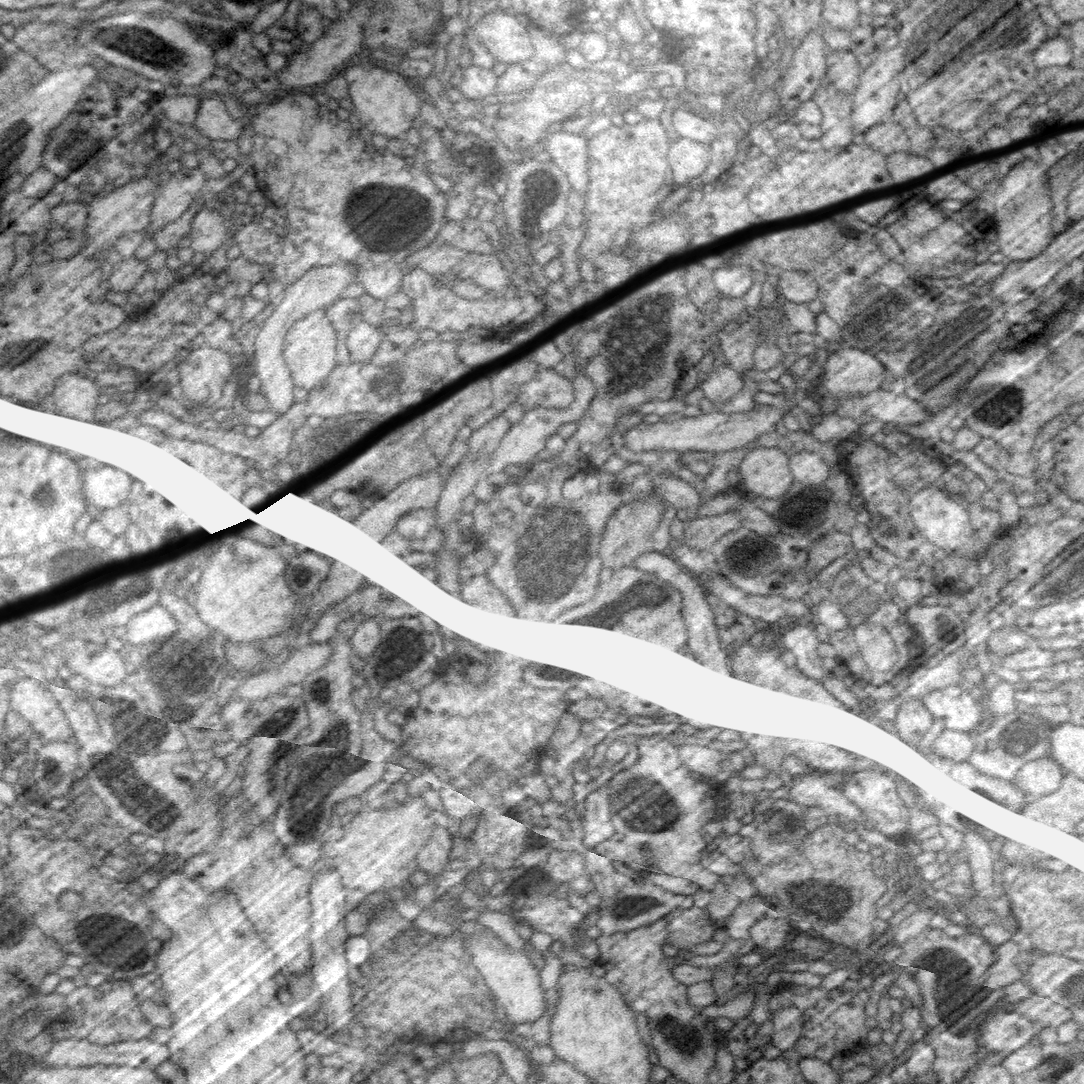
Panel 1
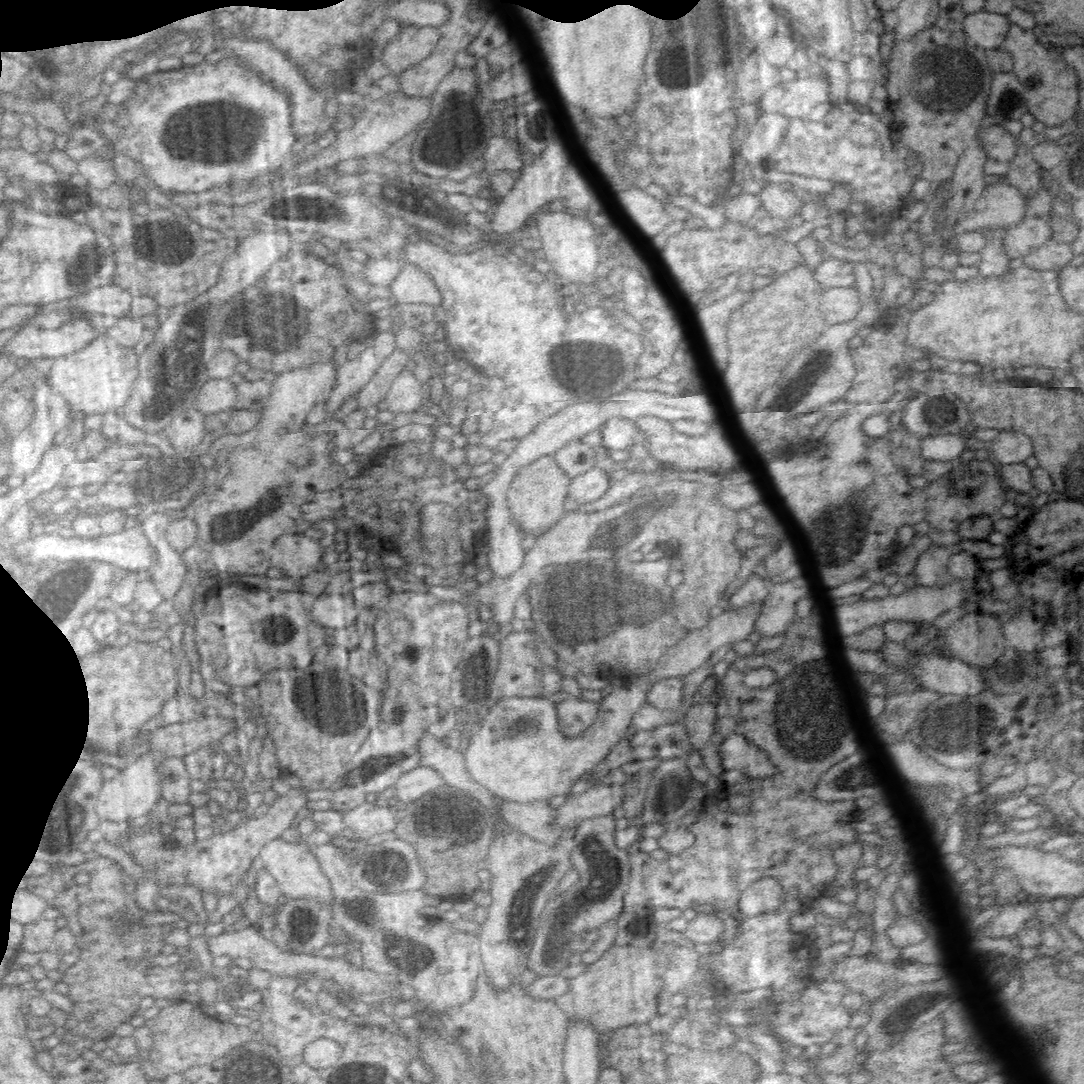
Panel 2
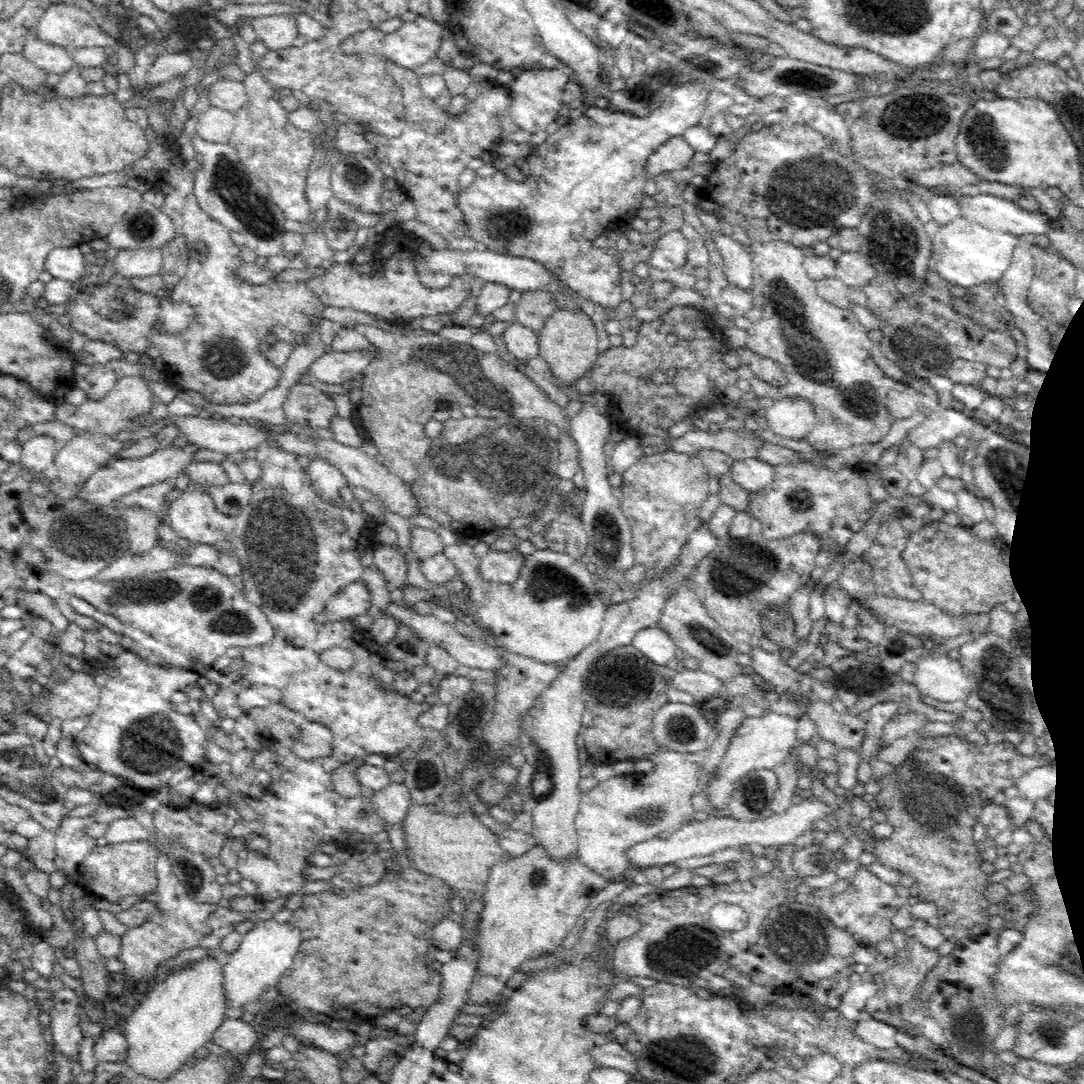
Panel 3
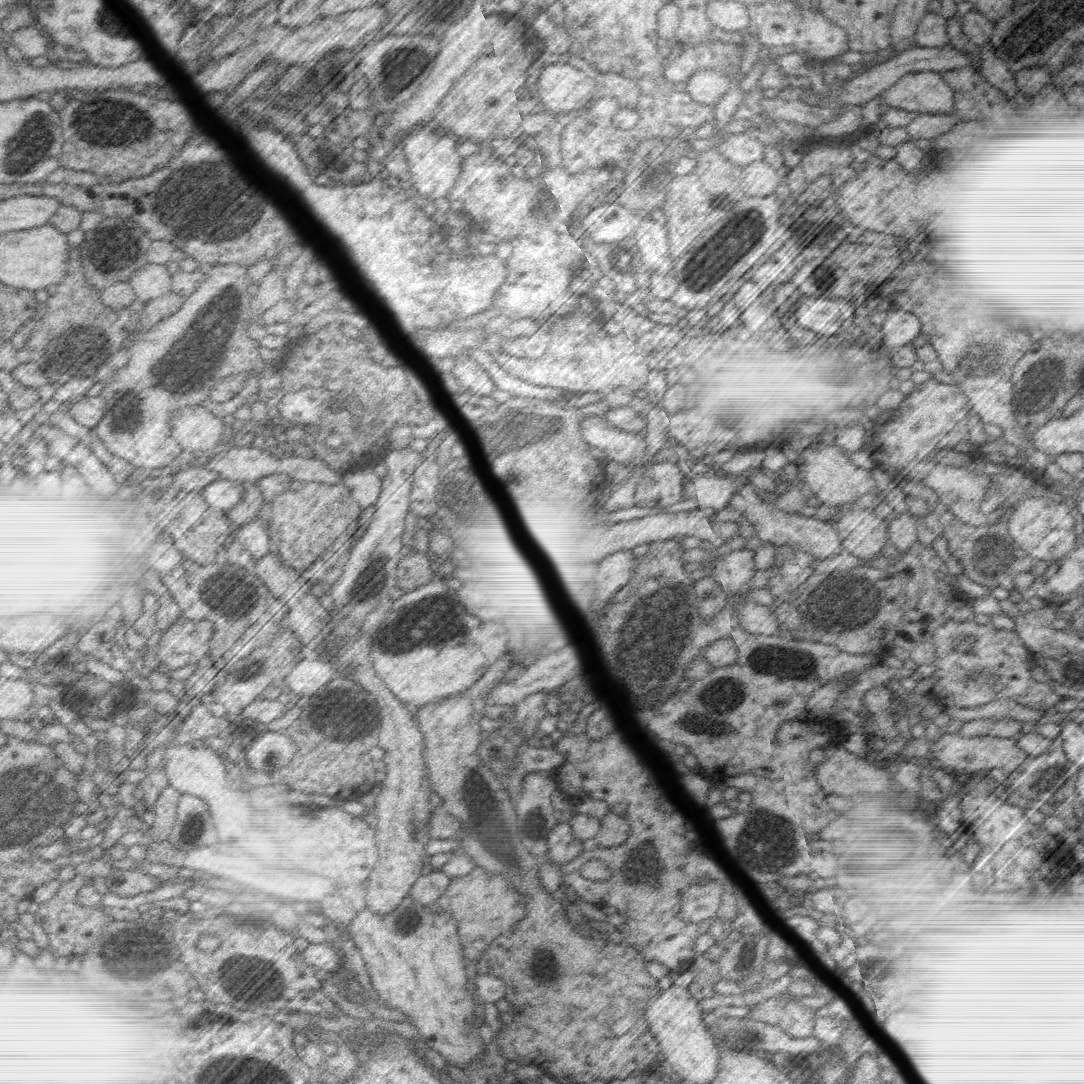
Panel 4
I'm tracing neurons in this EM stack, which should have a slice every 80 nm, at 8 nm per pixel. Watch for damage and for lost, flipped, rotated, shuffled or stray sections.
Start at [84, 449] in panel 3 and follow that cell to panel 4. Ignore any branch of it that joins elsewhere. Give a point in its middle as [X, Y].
[862, 534]

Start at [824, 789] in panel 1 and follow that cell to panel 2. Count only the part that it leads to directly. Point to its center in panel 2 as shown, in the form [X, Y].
[1012, 919]

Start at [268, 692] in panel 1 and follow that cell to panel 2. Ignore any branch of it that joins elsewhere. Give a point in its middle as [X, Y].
[601, 801]

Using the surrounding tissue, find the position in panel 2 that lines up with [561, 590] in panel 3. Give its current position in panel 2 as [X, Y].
[517, 736]

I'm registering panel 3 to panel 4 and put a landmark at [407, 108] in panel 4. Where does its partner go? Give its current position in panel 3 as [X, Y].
[570, 41]

